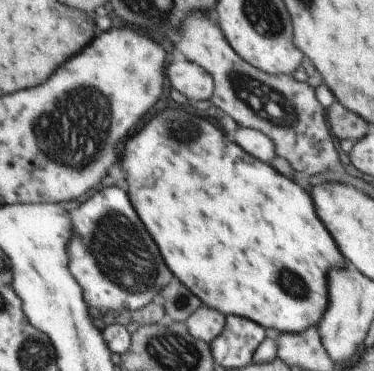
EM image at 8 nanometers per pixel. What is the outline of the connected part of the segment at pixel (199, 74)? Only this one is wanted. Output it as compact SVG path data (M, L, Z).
M175 56L166 70L171 88L185 95L189 101L205 101L211 99L214 92L212 77L196 63Z

